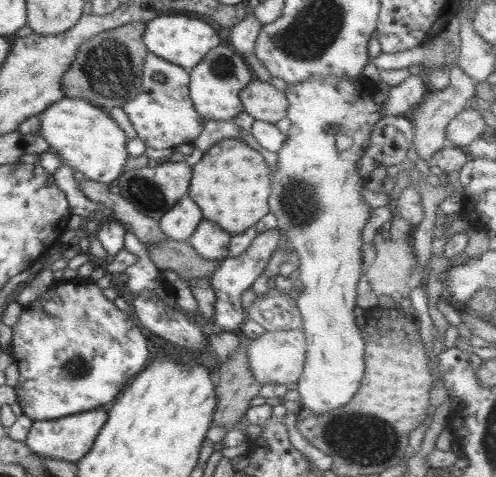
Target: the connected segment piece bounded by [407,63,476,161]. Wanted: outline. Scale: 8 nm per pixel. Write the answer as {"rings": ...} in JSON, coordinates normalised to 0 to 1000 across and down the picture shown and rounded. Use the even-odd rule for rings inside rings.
{"rings":[[[919,132],[903,143],[905,178],[889,191],[865,191],[853,210],[821,241],[837,273],[833,302],[841,327],[851,335],[867,335],[877,319],[903,302],[897,283],[901,260],[938,226],[948,210],[960,201],[960,172],[948,164]]]}

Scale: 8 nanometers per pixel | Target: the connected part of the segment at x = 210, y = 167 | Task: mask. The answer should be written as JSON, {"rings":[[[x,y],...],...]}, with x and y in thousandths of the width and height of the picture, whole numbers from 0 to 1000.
{"rings":[[[484,289],[448,291],[409,321],[407,335],[385,352],[387,371],[377,409],[427,461],[466,493],[484,491],[540,449],[544,373],[528,323]]]}

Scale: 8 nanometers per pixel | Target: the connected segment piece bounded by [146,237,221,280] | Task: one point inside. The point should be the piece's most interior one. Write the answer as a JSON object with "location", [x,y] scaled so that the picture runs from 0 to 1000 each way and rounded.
{"location":[363,539]}

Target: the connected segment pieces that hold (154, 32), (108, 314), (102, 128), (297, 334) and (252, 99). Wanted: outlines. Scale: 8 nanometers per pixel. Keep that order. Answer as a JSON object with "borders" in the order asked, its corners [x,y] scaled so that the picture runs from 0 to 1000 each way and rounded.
{"borders":[[[[321,29],[308,42],[298,44],[286,69],[286,84],[302,111],[375,147],[399,134],[413,113],[444,92],[433,59],[415,46],[377,34],[343,34],[341,29]]],[[[151,574],[109,589],[89,616],[50,639],[22,690],[22,748],[36,763],[40,780],[36,807],[28,811],[34,828],[30,855],[67,883],[121,878],[190,862],[190,855],[234,839],[234,830],[244,828],[298,759],[298,721],[278,675],[238,648],[196,595]]],[[[129,203],[107,214],[77,241],[81,245],[79,283],[125,327],[127,335],[131,335],[131,346],[145,354],[155,354],[171,373],[212,388],[232,384],[236,373],[250,363],[254,333],[262,329],[254,317],[254,300],[260,289],[212,229],[190,220],[173,208]]],[[[577,690],[571,694],[536,694],[516,711],[504,711],[498,725],[504,780],[524,809],[532,805],[589,807],[609,790],[619,736],[617,706],[611,690]]],[[[512,161],[484,193],[490,229],[514,247],[554,260],[579,245],[575,193]]]]}

